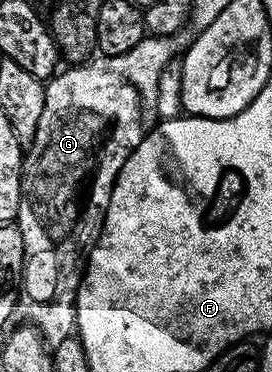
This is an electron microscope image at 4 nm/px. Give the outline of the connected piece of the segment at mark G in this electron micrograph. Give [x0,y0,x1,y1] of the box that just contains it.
[16,34,191,349]

